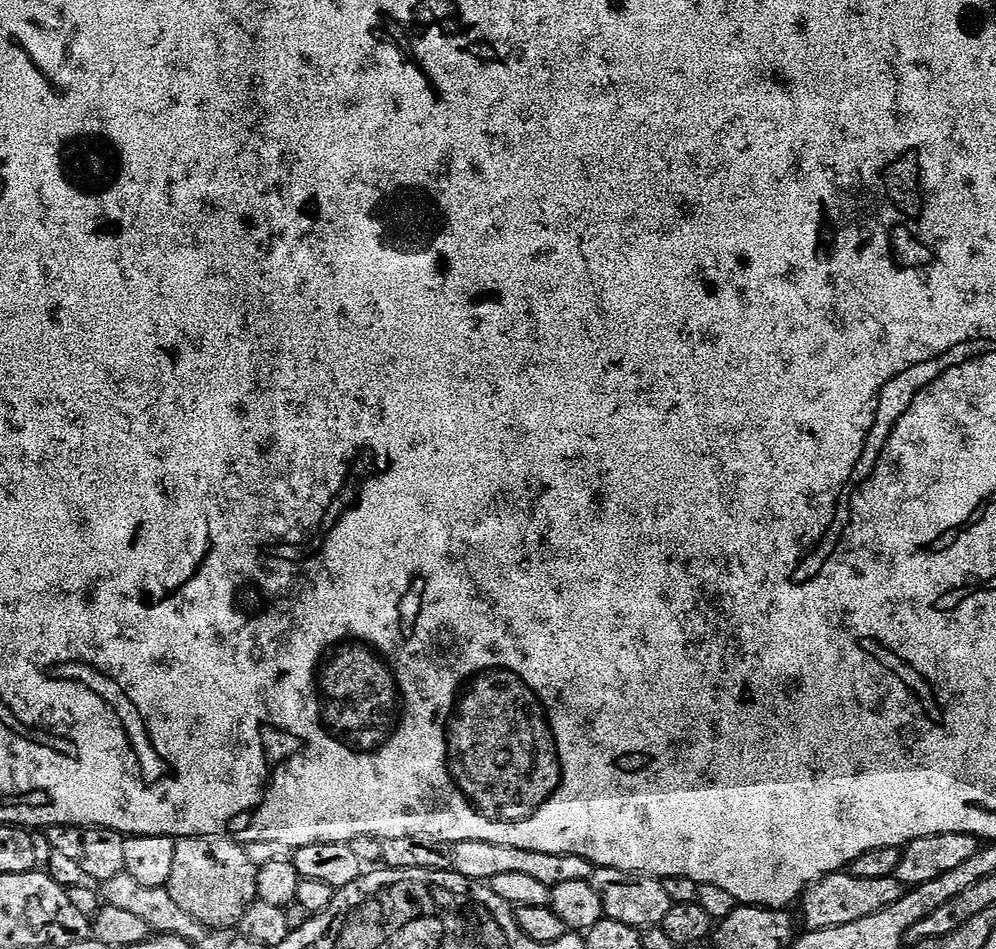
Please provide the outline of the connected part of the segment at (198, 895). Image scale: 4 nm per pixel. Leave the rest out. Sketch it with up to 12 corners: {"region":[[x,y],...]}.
{"region":[[230,836],[176,840],[170,897],[207,930],[235,929],[257,867]]}

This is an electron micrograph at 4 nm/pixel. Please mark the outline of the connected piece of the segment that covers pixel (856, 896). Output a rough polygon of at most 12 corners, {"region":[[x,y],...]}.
{"region":[[841,870],[798,901],[810,932],[870,918],[900,901],[895,875]]}

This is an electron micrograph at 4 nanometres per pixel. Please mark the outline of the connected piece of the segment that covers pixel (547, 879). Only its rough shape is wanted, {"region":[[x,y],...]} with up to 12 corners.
{"region":[[467,840],[452,845],[451,871],[490,882],[530,874],[548,888],[591,881],[574,854],[542,854]]}

